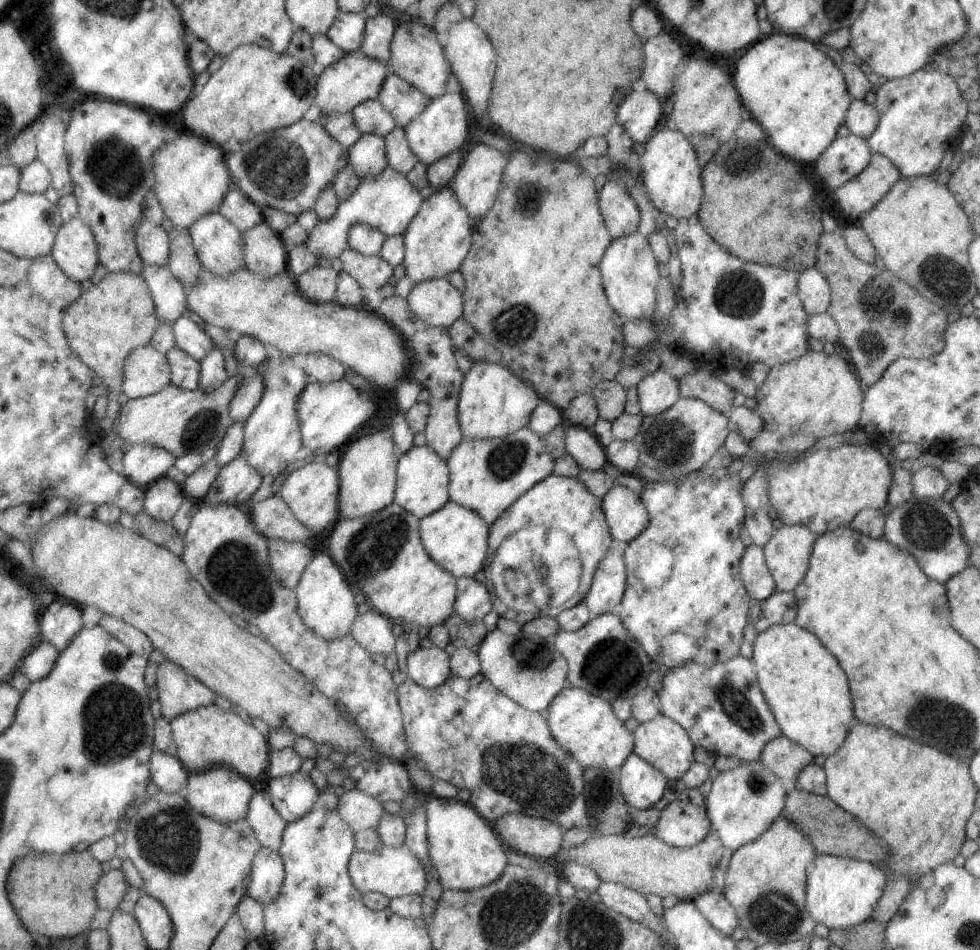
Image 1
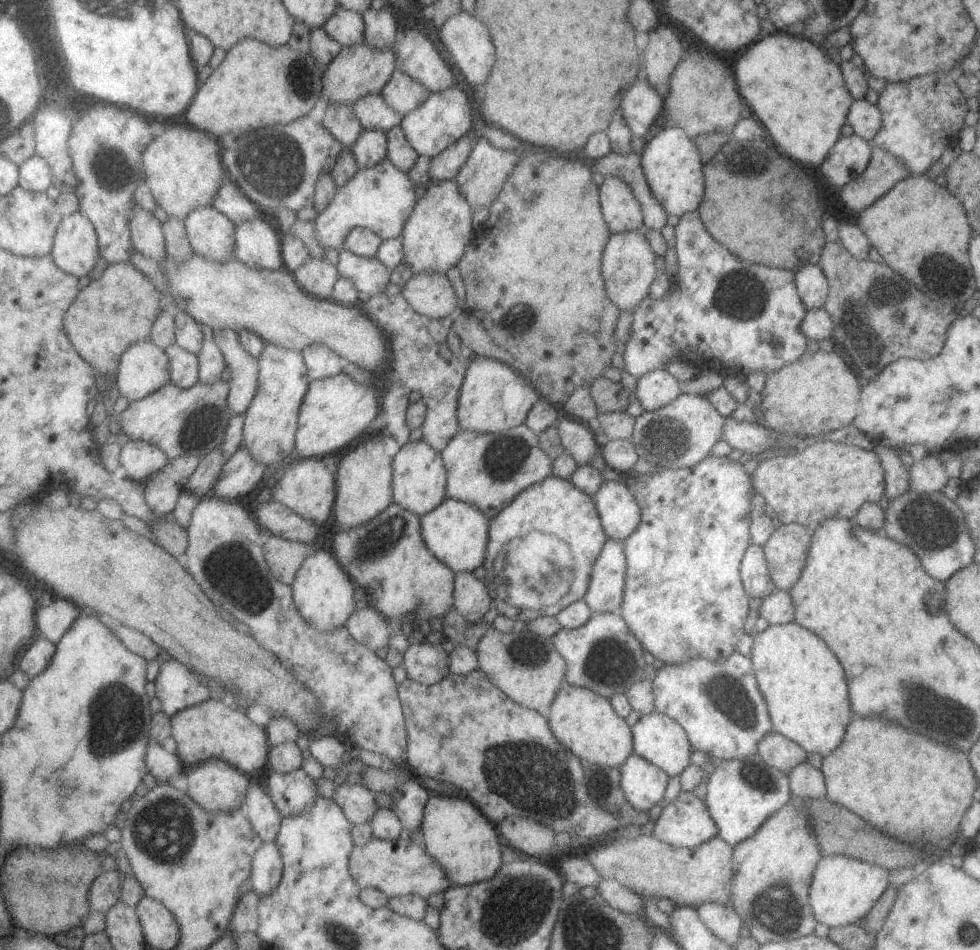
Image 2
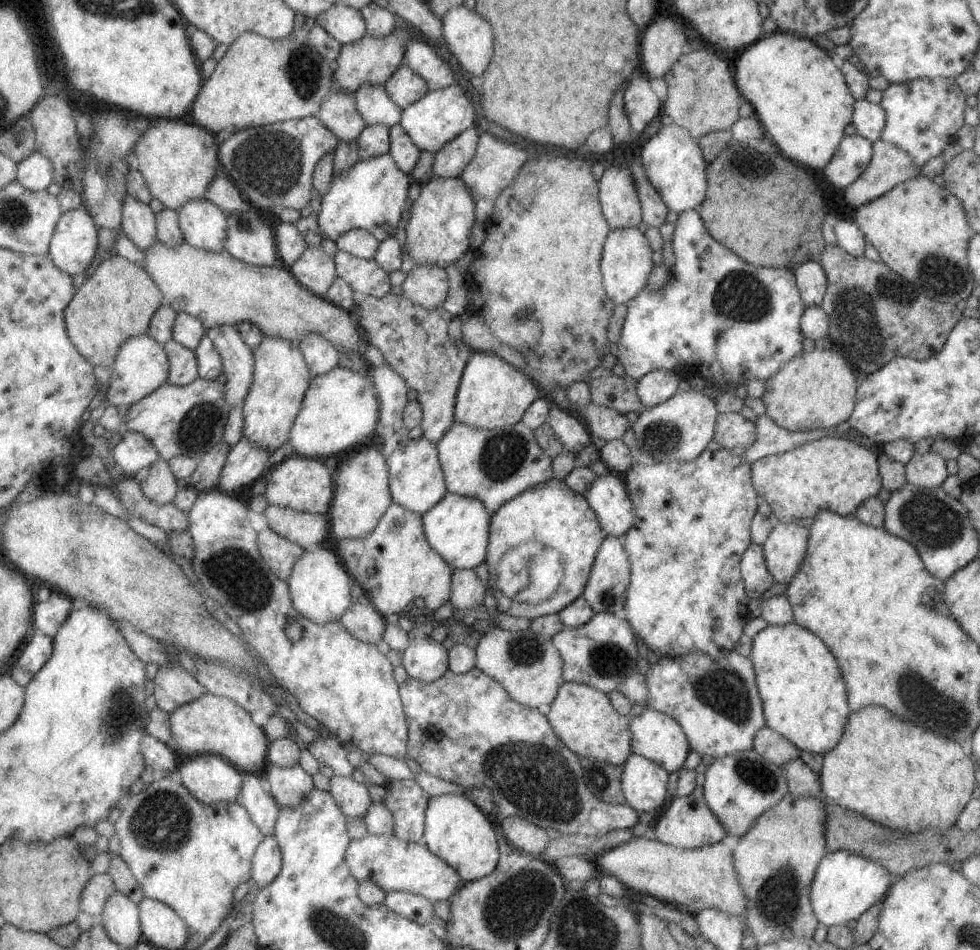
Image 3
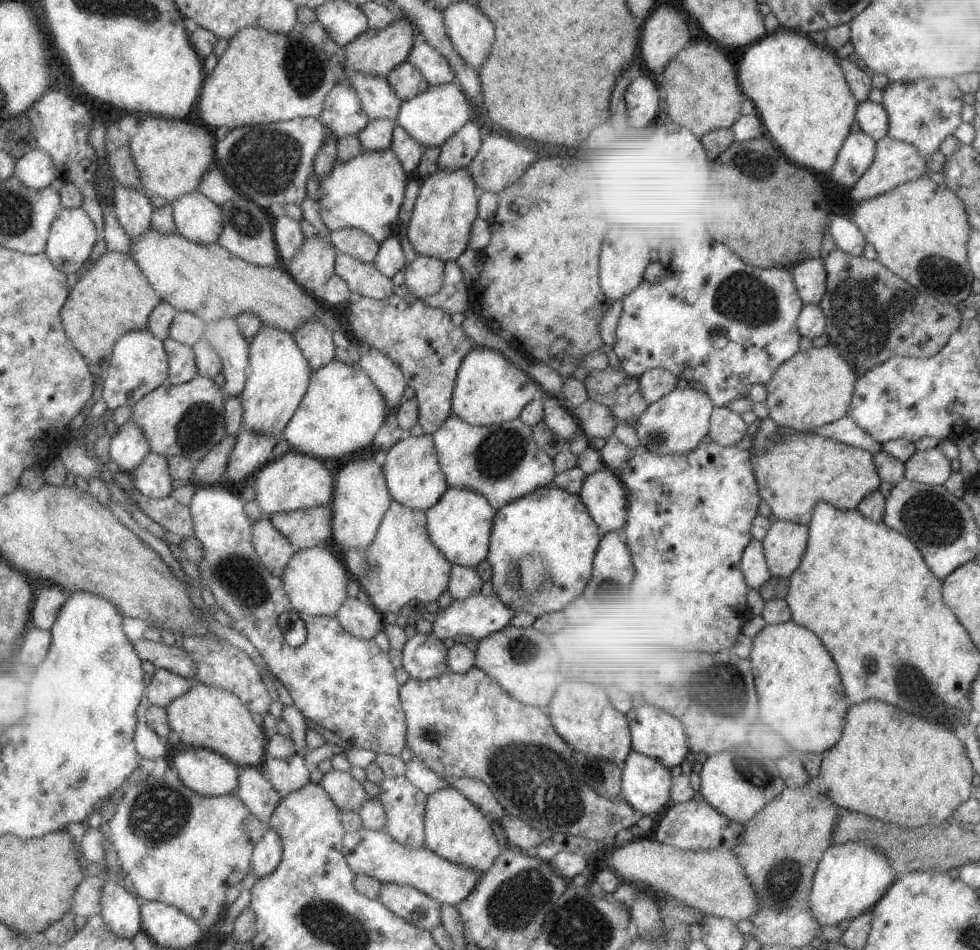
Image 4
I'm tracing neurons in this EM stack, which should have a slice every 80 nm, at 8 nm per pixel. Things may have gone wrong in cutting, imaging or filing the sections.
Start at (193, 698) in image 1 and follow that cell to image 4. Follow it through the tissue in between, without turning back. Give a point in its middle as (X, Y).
(167, 686)

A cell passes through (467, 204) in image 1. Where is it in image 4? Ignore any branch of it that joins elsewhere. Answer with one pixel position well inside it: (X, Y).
(499, 162)

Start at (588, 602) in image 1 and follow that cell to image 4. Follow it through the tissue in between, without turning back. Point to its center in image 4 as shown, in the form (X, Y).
(612, 570)

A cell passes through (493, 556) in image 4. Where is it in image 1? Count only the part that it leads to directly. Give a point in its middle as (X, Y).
(560, 502)

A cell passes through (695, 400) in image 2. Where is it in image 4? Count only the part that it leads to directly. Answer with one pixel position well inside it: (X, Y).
(674, 425)

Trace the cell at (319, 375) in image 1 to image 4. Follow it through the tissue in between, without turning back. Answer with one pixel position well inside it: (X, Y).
(314, 339)

